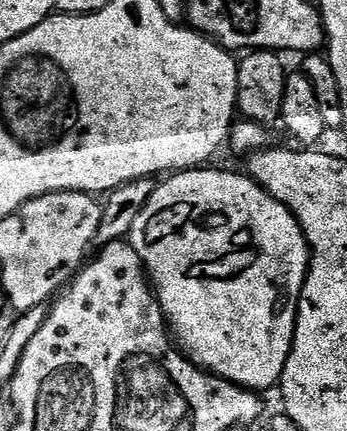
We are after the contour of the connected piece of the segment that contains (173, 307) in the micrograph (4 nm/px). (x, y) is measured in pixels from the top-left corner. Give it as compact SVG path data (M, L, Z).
M213 167L190 168L188 172L179 172L162 179L151 194L147 206L143 206L143 214L135 218L135 226L131 226L127 243L145 263L151 287L157 293L157 301L160 302L165 315L166 325L172 339L179 345L180 351L204 372L237 384L241 388L247 388L251 392L265 394L268 388L276 389L280 385L289 351L293 348L293 335L297 329L297 307L301 301L305 280L309 276L309 243L305 240L305 232L297 221L297 216L291 214L291 210L287 210L283 202L271 198L271 194L260 188L251 176L247 174L240 176L237 172L220 172Z

